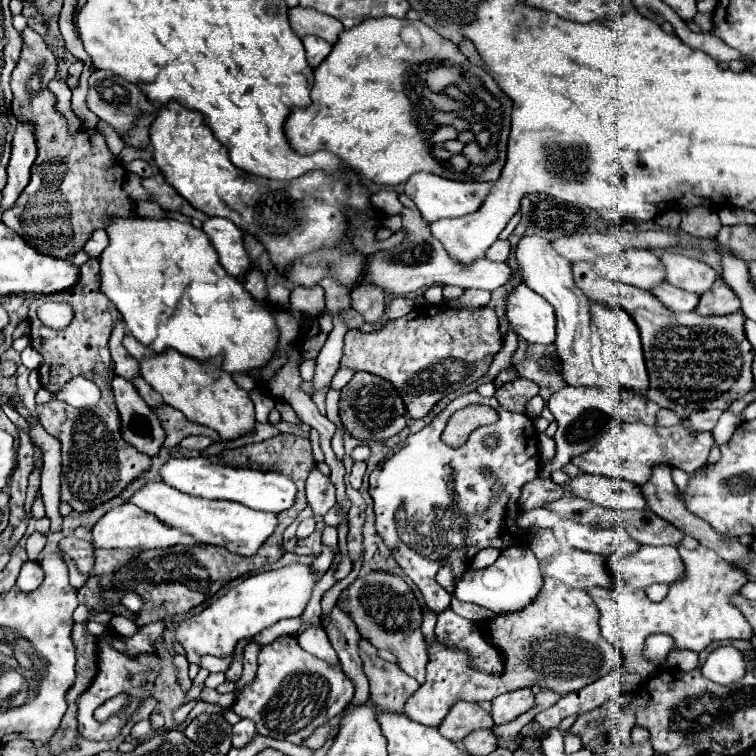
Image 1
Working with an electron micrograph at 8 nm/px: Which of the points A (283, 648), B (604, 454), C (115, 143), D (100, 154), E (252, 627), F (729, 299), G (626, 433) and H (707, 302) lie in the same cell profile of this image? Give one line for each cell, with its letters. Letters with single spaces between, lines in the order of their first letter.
A
B G
C
D
E
F H

